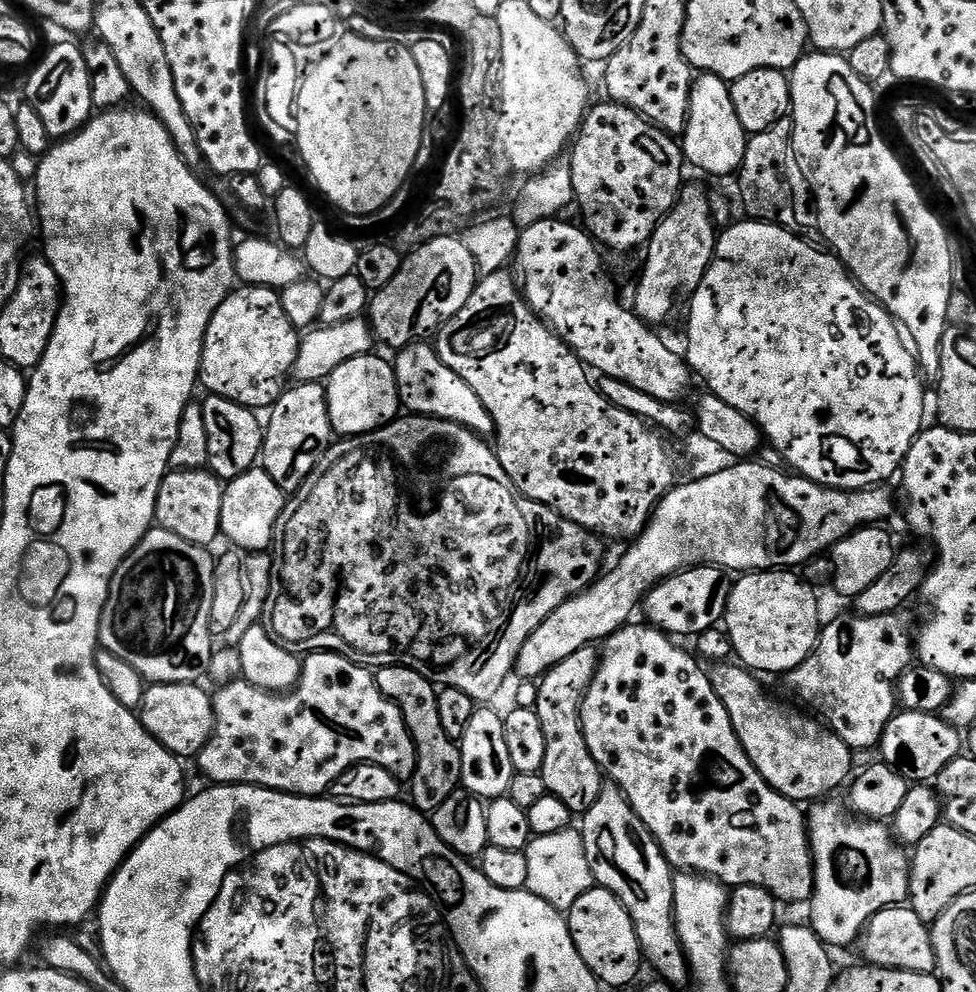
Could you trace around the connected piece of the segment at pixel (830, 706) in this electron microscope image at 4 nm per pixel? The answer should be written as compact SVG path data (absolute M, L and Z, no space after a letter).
M903 615L891 616L840 616L823 625L816 649L800 663L793 672L787 673L788 684L822 717L833 732L839 734L849 748L875 749L879 745L886 726L898 711L896 681L914 660L914 632L908 629Z

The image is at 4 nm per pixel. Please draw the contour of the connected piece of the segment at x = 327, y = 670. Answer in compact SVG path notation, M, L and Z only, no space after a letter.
M337 652L307 653L302 660L300 681L296 683L295 688L283 694L256 688L243 678L237 678L229 684L221 684L215 691L217 692L214 692L212 696L212 709L216 725L212 731L212 737L208 739L198 757L201 774L213 785L249 784L259 788L269 788L275 792L289 792L292 796L324 796L331 789L334 781L343 772L353 768L355 764L377 764L390 770L390 774L394 774L394 778L398 778L401 782L408 782L412 779L416 769L416 747L412 741L410 730L402 718L402 710L398 710L398 706L394 702L390 702L390 698L386 698L386 694L382 694L382 690L378 690L373 669L365 668L362 664L355 664L353 660L339 656Z

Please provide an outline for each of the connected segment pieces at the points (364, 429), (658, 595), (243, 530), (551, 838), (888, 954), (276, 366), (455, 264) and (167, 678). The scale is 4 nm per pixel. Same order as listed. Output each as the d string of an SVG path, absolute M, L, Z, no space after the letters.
M376 355L350 358L350 362L342 362L342 366L338 366L338 370L334 370L327 378L328 413L333 433L337 437L364 436L401 415L396 369L389 361L387 364L382 357Z
M711 566L686 568L683 572L675 572L648 593L642 604L643 611L648 611L647 619L655 627L673 637L695 638L723 621L724 613L728 611L730 591L730 580L727 578L729 579L721 569Z
M257 466L246 474L227 481L222 498L220 523L223 539L228 539L233 549L244 554L268 552L272 547L272 535L285 503L286 494L278 486L278 482L274 482L274 478L264 472L263 467Z
M569 826L566 830L558 830L558 834L533 836L524 852L526 858L527 891L538 898L550 902L550 906L567 910L594 887L590 862L586 862L584 839L575 827Z
M910 906L883 908L868 919L864 931L860 933L858 949L869 965L878 968L893 968L903 972L933 975L936 972L936 955L932 945L929 925Z
M237 287L224 299L222 306L214 310L214 318L210 318L210 326L206 326L199 383L205 388L205 393L230 398L230 402L238 402L253 410L271 409L289 383L292 367L298 358L301 339L301 333L292 325L290 318L286 318L282 310L277 289Z
M443 236L426 242L405 259L404 264L394 274L394 279L385 288L379 289L370 300L370 323L377 341L389 344L392 350L407 348L409 344L424 342L433 334L439 332L440 327L470 298L478 283L478 271L474 255L471 254L463 239L456 236Z
M153 527L142 542L112 576L108 601L100 619L100 644L103 651L118 654L122 662L130 662L145 681L153 684L195 684L208 675L214 651L214 633L210 614L214 602L216 561L208 548L178 538L165 528Z

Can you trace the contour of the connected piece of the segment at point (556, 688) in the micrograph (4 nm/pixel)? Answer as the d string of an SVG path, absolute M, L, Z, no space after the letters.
M589 646L562 658L558 666L544 673L536 689L536 713L542 722L542 735L546 738L546 758L539 775L547 795L562 798L573 814L583 814L594 806L602 787L602 773L586 746L586 738L580 729L580 707L586 690L596 673L598 652Z

